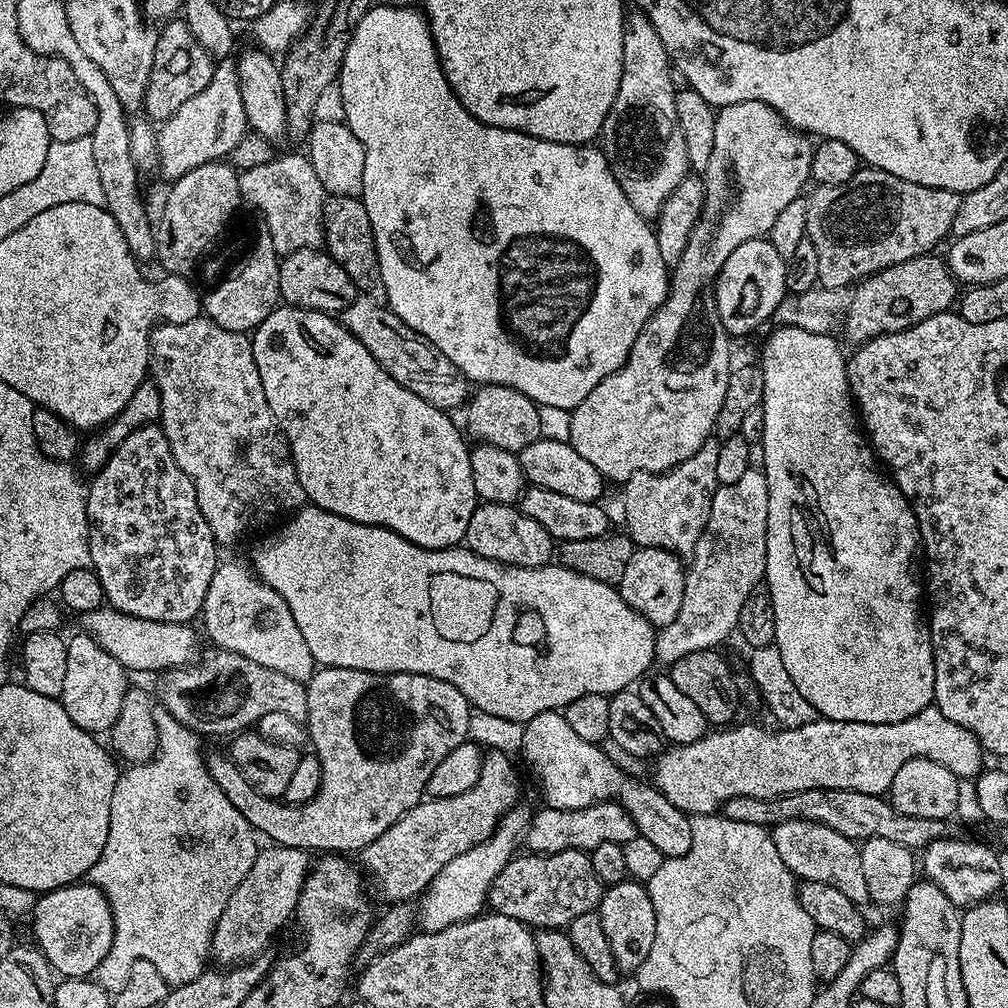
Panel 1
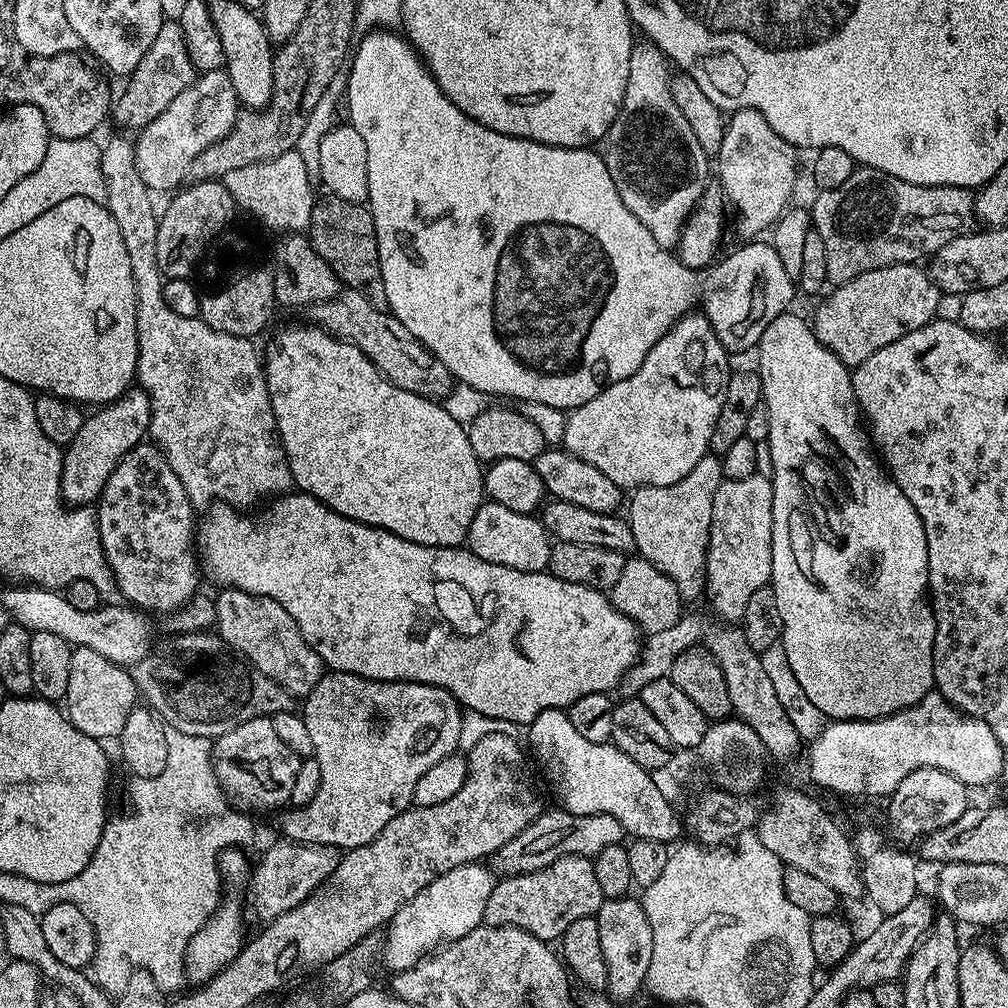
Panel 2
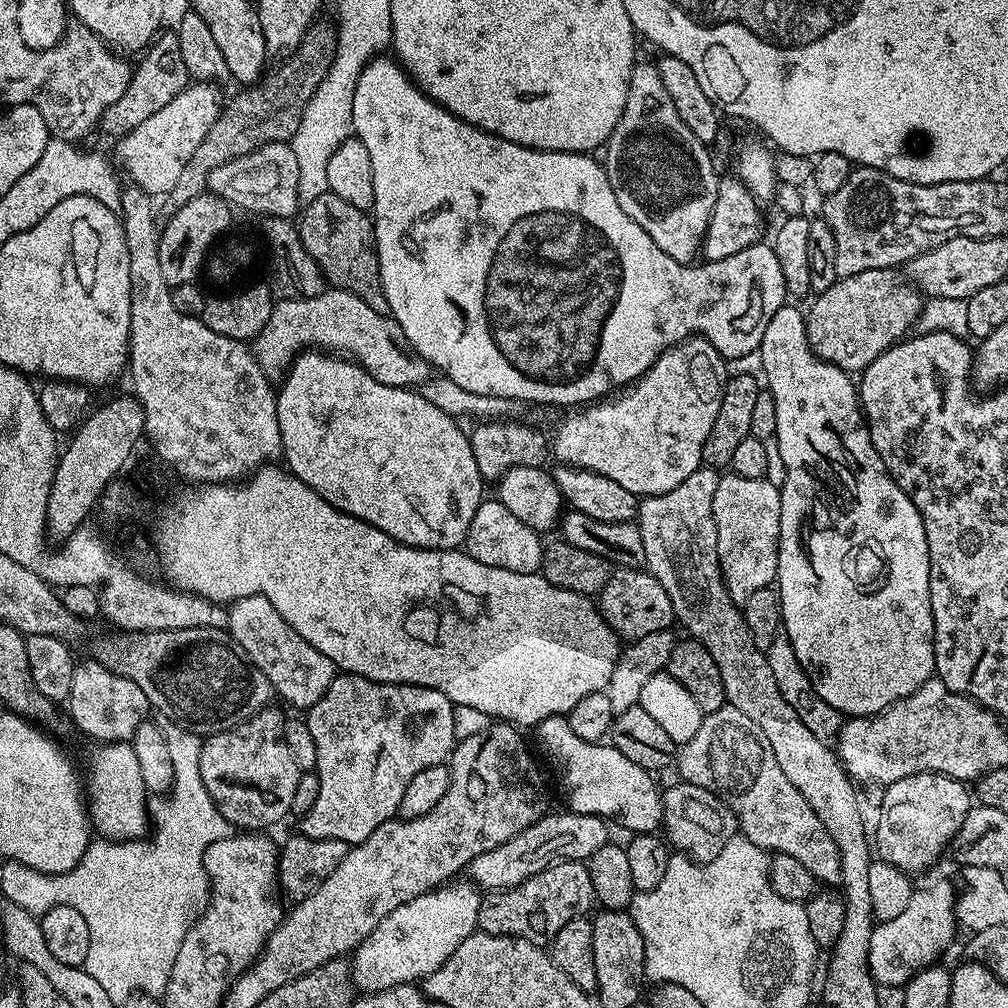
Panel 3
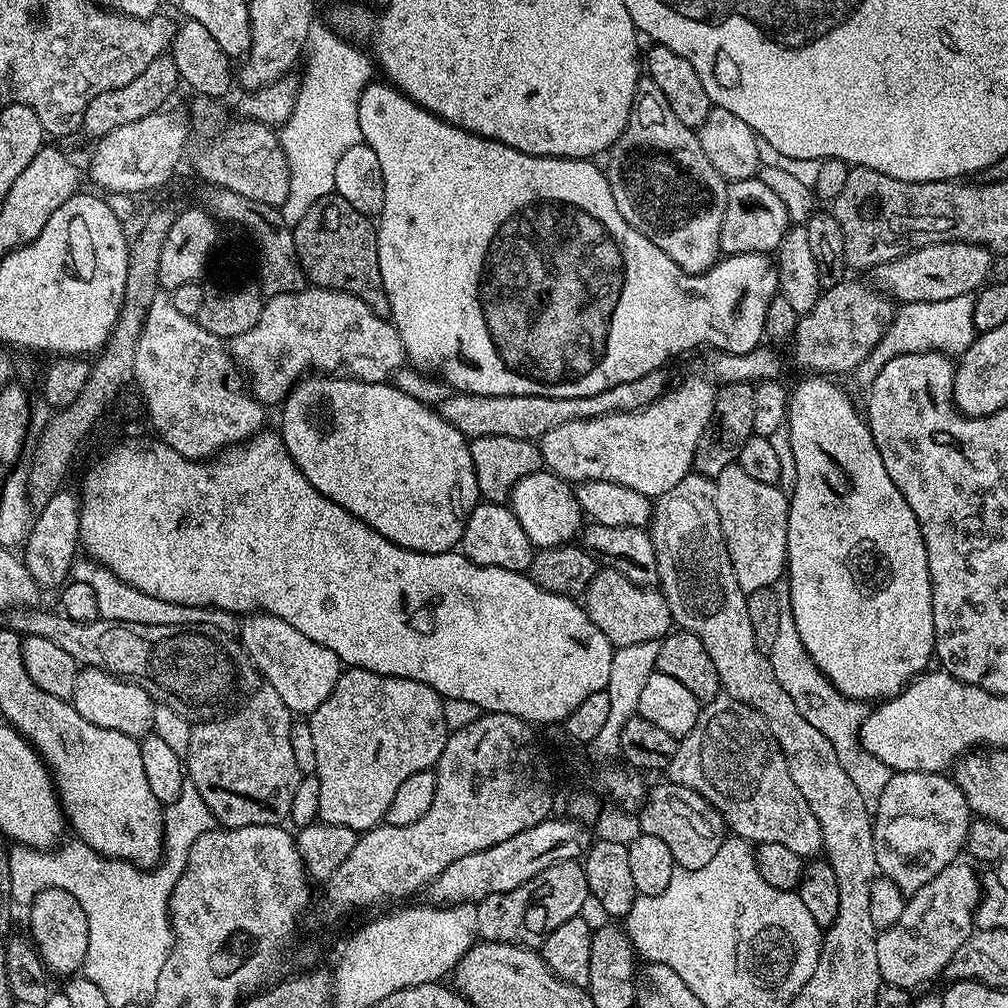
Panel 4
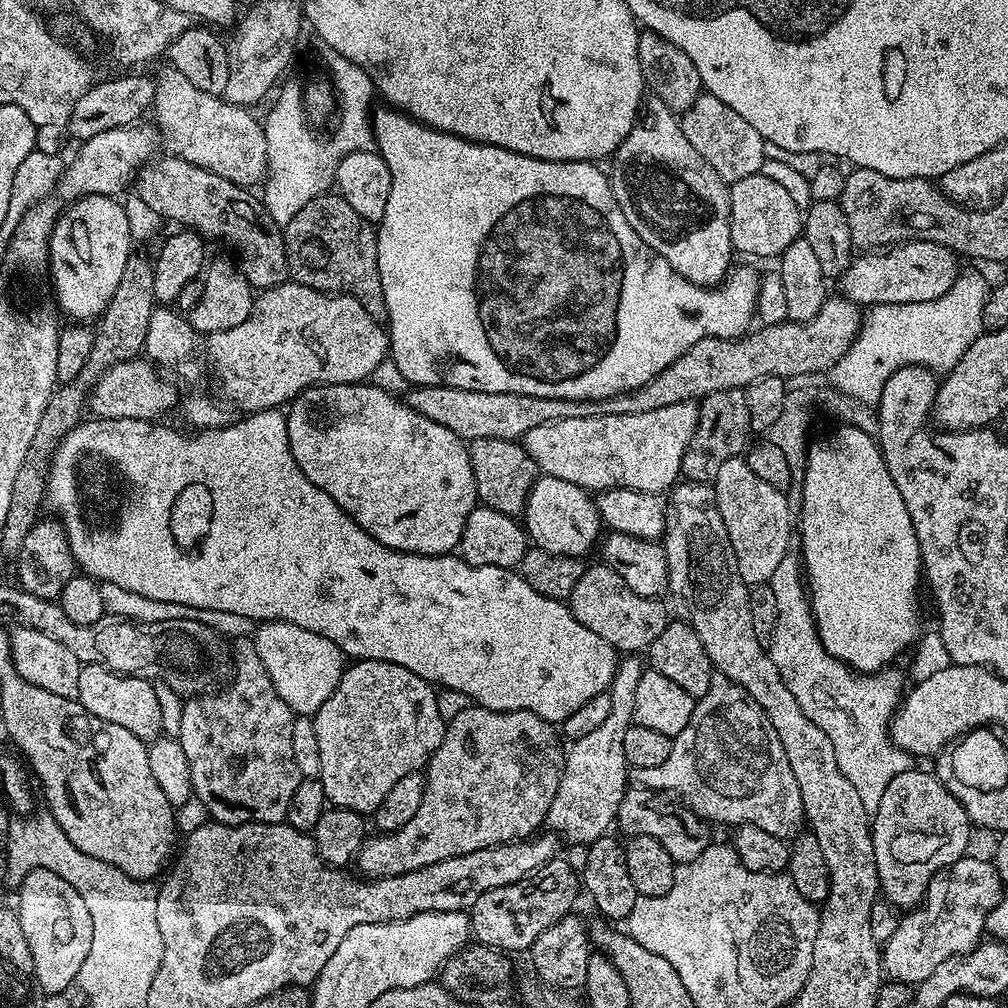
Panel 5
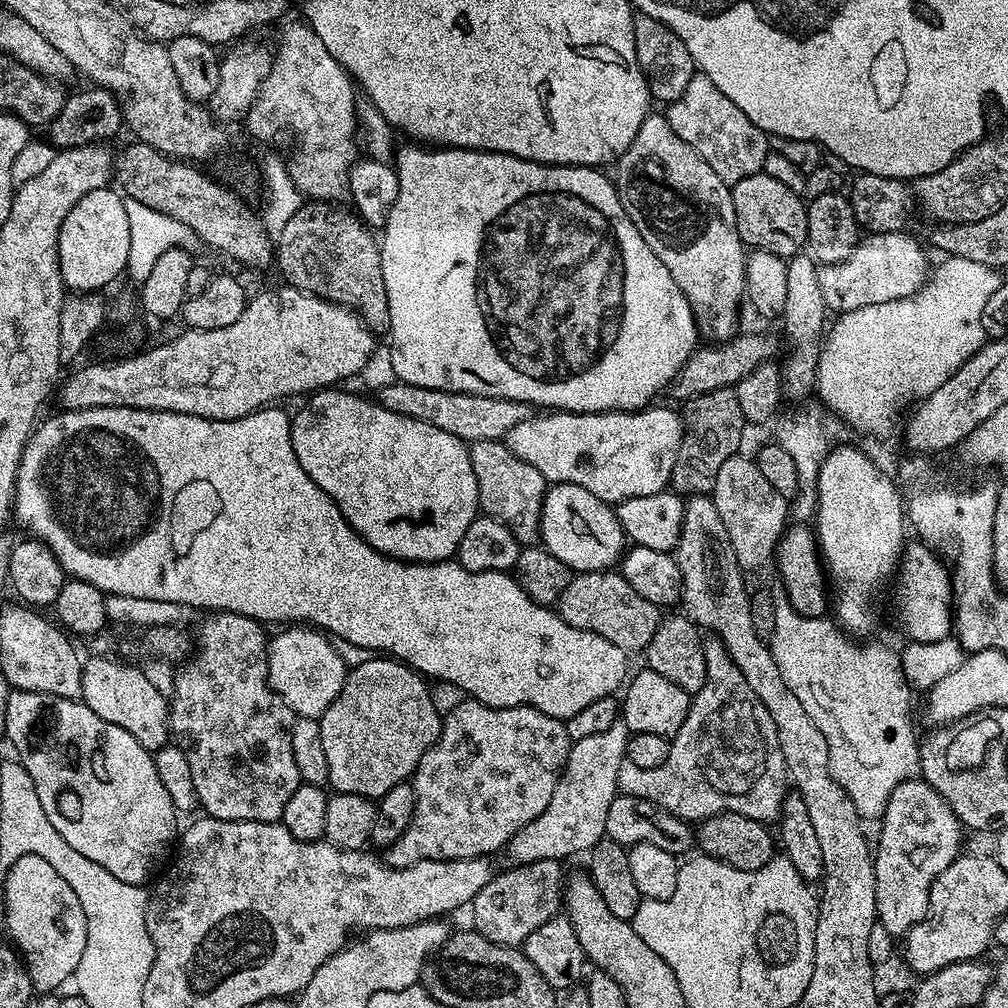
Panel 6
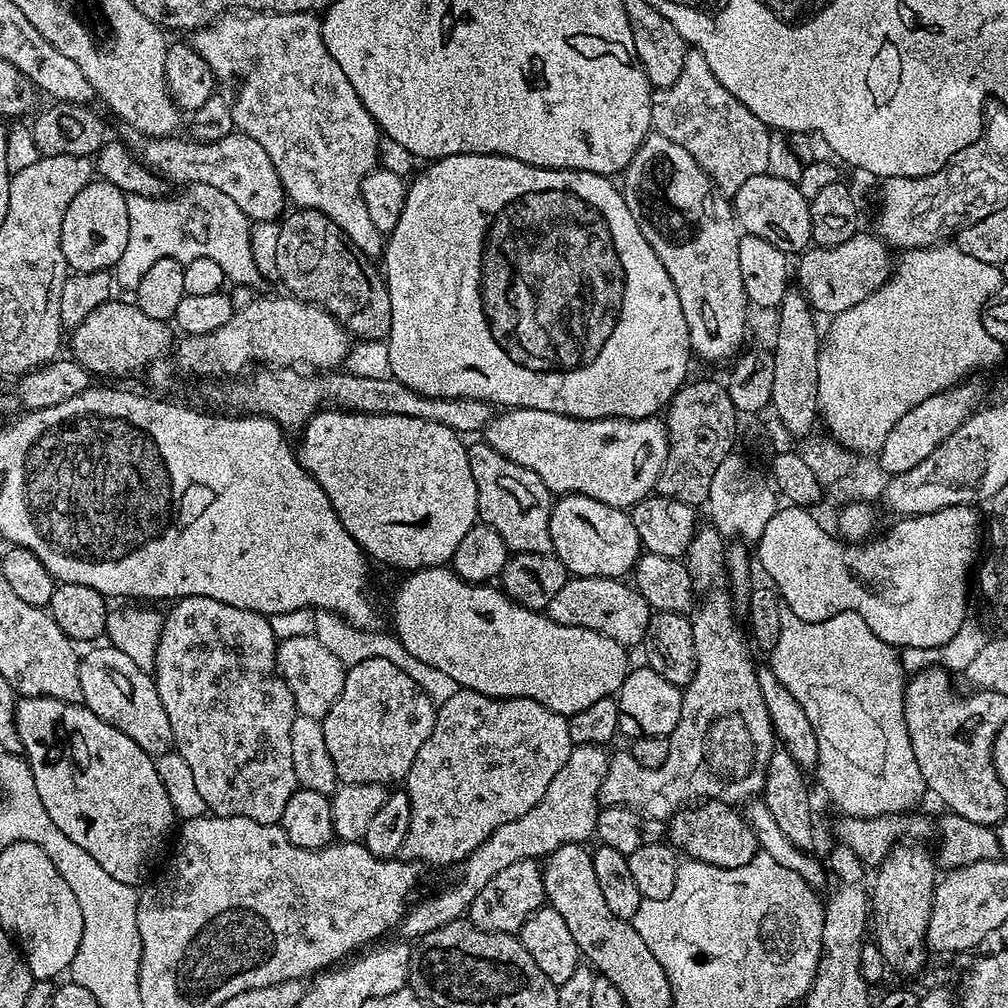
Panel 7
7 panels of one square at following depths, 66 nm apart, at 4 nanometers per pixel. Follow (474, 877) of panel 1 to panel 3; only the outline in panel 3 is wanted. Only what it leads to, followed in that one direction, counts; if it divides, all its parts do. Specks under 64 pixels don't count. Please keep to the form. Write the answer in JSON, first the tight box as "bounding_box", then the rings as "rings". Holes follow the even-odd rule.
{"bounding_box":[351,882,481,994],"rings":[[[449,882],[441,887],[398,906],[394,914],[386,914],[378,926],[351,953],[351,977],[353,985],[361,993],[371,994],[397,988],[399,984],[422,982],[466,938],[477,931],[476,919],[480,905],[481,889],[471,883]]]}

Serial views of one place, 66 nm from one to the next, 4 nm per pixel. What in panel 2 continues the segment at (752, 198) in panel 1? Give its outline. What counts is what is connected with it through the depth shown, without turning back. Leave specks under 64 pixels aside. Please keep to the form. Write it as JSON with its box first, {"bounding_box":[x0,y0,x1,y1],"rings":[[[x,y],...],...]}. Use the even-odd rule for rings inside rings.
{"bounding_box":[562,108,797,490],"rings":[[[743,108],[740,112],[731,113],[727,117],[724,126],[724,137],[722,146],[714,157],[714,172],[718,177],[718,183],[727,207],[736,211],[736,228],[744,235],[744,238],[756,238],[760,231],[771,229],[776,219],[786,211],[796,188],[796,156],[797,149],[792,147],[790,142],[783,140],[774,132],[774,126],[758,114],[753,108]],[[699,311],[689,312],[654,342],[642,366],[638,366],[630,378],[606,385],[594,398],[590,398],[590,402],[567,413],[562,441],[564,451],[602,470],[602,474],[606,474],[606,478],[622,490],[643,488],[645,484],[670,486],[686,478],[686,474],[690,474],[690,470],[694,470],[694,466],[709,455],[710,434],[714,434],[714,422],[718,422],[730,375],[728,359],[730,353],[722,346],[708,319]]]}

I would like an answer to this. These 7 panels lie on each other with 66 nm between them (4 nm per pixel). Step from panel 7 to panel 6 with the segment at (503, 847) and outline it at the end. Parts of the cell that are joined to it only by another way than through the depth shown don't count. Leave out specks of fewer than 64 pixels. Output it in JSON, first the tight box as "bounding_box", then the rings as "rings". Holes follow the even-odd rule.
{"bounding_box":[506,722,629,865],"rings":[[[617,722],[610,730],[602,730],[602,734],[573,743],[566,766],[560,772],[558,786],[554,786],[550,806],[508,840],[506,853],[512,859],[509,861],[515,865],[539,860],[564,862],[567,856],[591,852],[599,840],[605,839],[606,813],[618,794],[618,770],[626,763],[629,735],[628,727]]]}

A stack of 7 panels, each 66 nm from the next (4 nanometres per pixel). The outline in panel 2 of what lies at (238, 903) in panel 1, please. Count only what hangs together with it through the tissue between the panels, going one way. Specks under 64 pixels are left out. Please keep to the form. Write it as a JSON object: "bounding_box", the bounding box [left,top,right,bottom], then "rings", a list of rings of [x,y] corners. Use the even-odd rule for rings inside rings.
{"bounding_box":[246,839,342,922],"rings":[[[281,839],[279,843],[270,845],[261,854],[260,861],[257,864],[255,861],[246,885],[251,915],[253,912],[260,922],[267,922],[286,914],[286,910],[298,906],[307,896],[311,896],[321,885],[331,880],[342,855],[341,849],[334,846],[295,844],[286,839]]]}

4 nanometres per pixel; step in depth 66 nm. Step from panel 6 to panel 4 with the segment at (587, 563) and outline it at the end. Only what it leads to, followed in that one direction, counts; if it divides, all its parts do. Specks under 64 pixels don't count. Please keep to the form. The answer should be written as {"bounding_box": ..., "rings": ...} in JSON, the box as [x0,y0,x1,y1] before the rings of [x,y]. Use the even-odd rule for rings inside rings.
{"bounding_box":[510,470,586,549],"rings":[[[547,470],[526,474],[526,478],[519,480],[512,491],[510,507],[518,522],[522,522],[526,538],[530,538],[537,549],[573,543],[579,537],[586,520],[578,506],[573,485]]]}

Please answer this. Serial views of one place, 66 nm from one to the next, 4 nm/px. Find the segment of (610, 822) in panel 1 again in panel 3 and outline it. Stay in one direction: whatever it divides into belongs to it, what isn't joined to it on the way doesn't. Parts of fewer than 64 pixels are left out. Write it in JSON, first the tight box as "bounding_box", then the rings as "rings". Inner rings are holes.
{"bounding_box":[466,810,609,890],"rings":[[[561,810],[549,811],[534,826],[526,826],[522,834],[514,834],[510,842],[502,842],[502,846],[494,846],[494,850],[486,850],[486,854],[478,854],[468,865],[466,872],[471,883],[481,890],[499,890],[513,888],[526,878],[546,870],[551,864],[559,860],[578,860],[587,862],[594,854],[594,850],[602,850],[602,846],[609,843],[609,825],[602,816],[578,814]]]}

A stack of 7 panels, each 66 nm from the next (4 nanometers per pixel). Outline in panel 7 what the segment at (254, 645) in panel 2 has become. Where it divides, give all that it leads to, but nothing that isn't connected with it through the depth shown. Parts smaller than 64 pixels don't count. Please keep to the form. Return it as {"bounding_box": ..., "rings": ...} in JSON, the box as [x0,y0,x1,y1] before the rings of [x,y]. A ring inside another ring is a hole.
{"bounding_box":[276,635,346,721],"rings":[[[316,635],[292,636],[289,640],[281,639],[276,649],[276,662],[280,676],[290,686],[290,694],[294,694],[296,711],[306,718],[323,721],[325,714],[338,702],[338,694],[342,694],[346,667],[326,650]]]}

